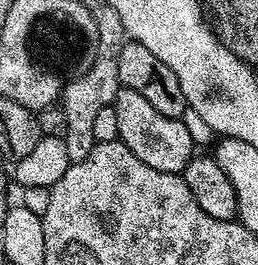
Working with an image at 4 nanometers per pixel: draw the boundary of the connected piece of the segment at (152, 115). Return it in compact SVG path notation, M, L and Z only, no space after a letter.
M122 86L113 101L115 116L119 119L119 140L143 160L150 168L159 168L159 172L181 174L188 162L195 156L193 150L193 134L180 118L163 116L139 92L131 92L131 88Z

